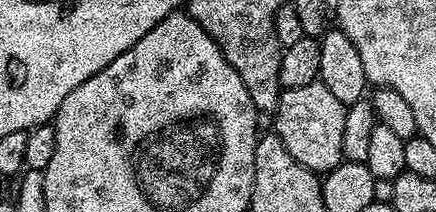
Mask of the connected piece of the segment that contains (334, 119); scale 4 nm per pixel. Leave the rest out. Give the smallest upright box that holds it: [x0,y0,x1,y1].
[273,81,346,175]

